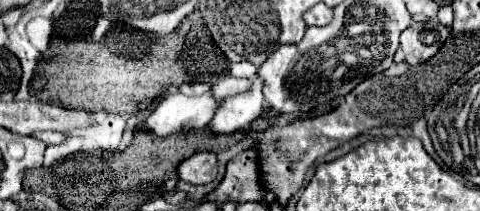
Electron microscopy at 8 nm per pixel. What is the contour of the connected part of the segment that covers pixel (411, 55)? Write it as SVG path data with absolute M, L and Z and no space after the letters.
M437 21L413 23L409 29L401 33L401 49L405 53L405 61L409 65L419 65L429 61L443 47L449 35L451 29Z

